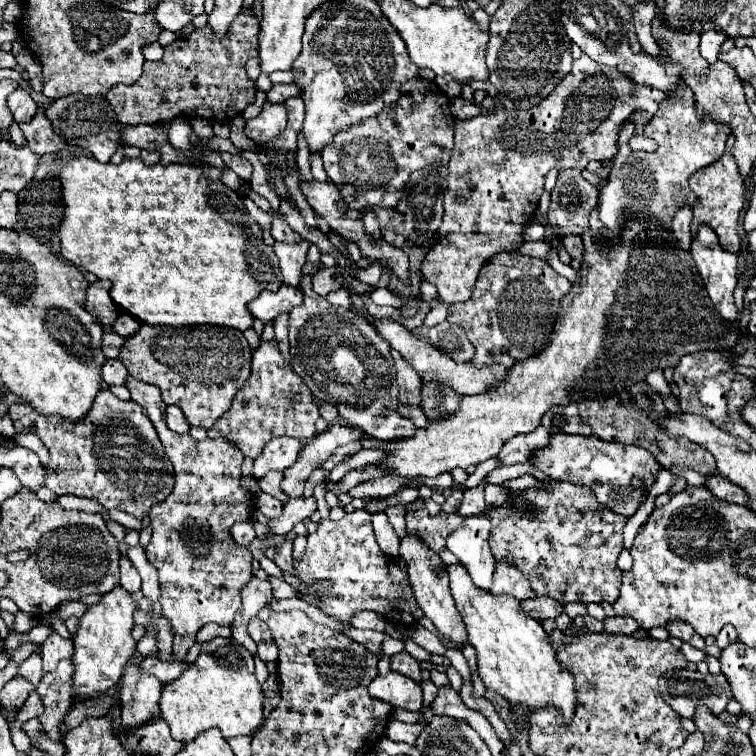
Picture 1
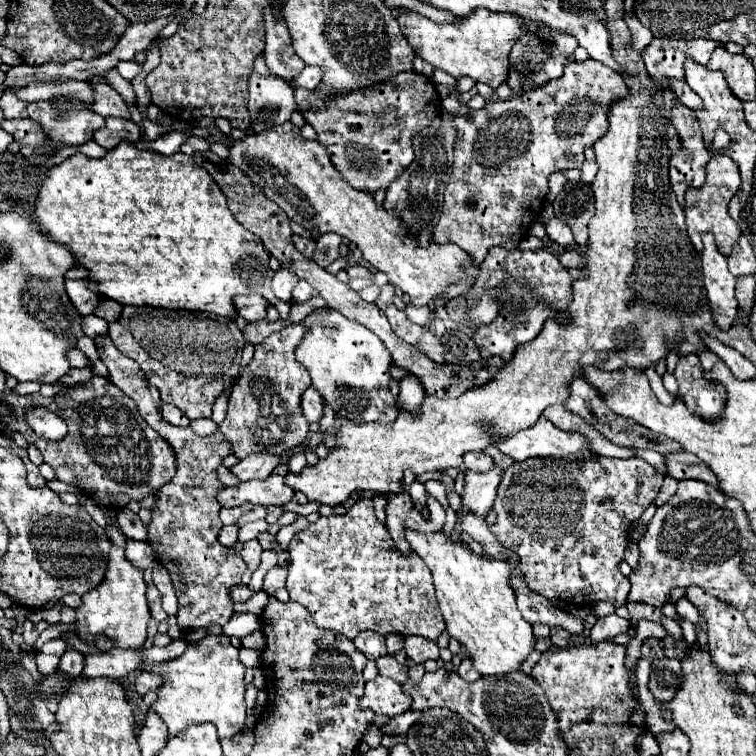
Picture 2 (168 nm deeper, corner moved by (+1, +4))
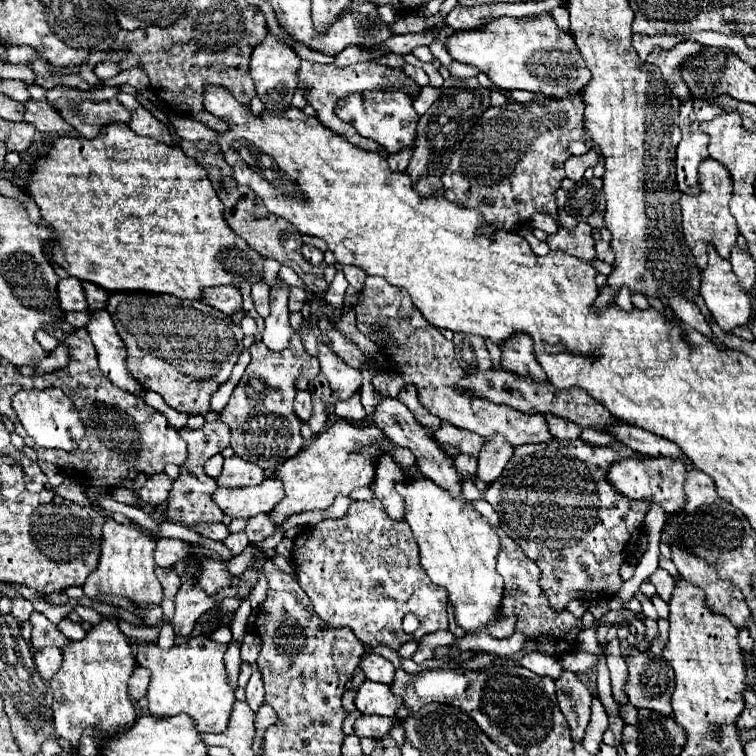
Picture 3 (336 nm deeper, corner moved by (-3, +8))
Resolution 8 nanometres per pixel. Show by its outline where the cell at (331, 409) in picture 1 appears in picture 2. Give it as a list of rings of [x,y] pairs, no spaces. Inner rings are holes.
[[[309,387],[309,389],[303,393],[301,407],[303,407],[303,413],[305,413],[305,417],[307,417],[309,423],[321,421],[323,415],[325,415],[325,399],[323,399],[313,387]]]

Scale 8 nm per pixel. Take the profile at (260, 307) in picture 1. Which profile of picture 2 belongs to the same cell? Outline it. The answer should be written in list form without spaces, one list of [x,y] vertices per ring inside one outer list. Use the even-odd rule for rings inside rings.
[[[235,295],[235,307],[239,315],[247,323],[251,323],[251,321],[265,319],[265,313],[271,307],[271,303],[261,295]]]

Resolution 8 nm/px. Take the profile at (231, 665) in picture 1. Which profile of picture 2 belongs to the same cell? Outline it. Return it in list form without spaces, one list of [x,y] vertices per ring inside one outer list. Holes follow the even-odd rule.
[[[215,635],[215,637],[203,637],[197,643],[191,643],[187,651],[173,661],[153,665],[151,669],[159,671],[163,675],[163,685],[159,689],[159,699],[155,701],[153,709],[161,715],[165,721],[169,735],[177,735],[179,731],[185,731],[191,725],[199,723],[215,723],[219,737],[233,737],[245,727],[247,719],[247,703],[245,703],[245,665],[239,661],[239,649],[231,645],[231,639],[227,635]]]

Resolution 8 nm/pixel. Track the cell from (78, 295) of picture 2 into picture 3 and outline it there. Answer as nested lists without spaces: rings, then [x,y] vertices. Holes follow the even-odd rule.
[[[76,277],[61,279],[57,287],[59,307],[63,311],[87,311],[85,291]]]

